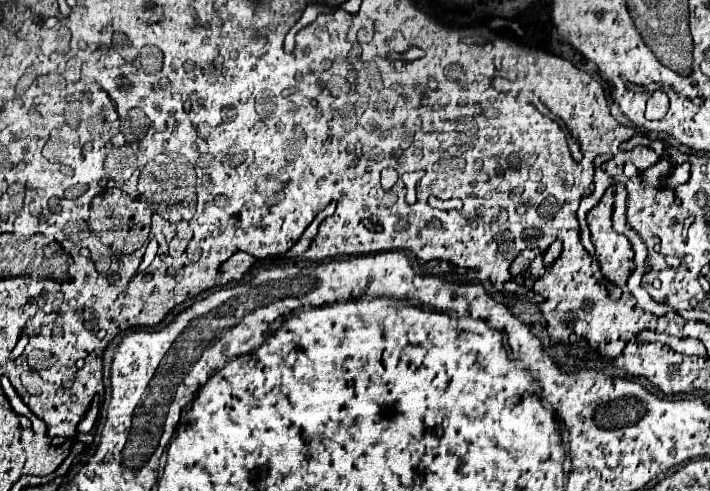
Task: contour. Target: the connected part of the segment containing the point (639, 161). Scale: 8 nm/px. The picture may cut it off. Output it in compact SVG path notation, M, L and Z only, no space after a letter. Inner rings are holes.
M638 146L638 148L630 150L630 160L638 166L638 172L640 172L640 174L642 174L646 168L654 166L654 164L658 162L658 158L660 158L660 156L658 156L654 150L646 148L646 146Z

